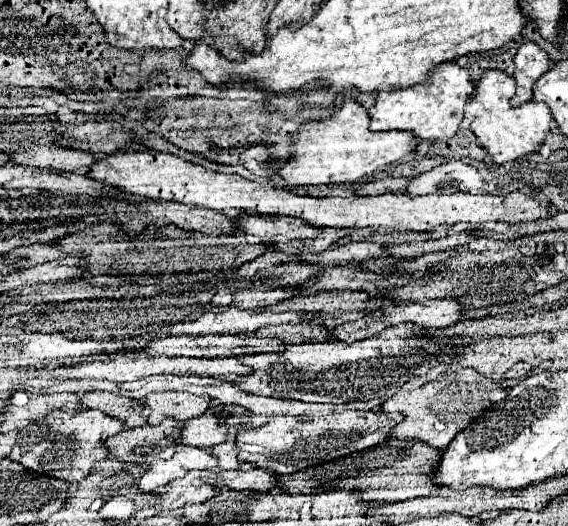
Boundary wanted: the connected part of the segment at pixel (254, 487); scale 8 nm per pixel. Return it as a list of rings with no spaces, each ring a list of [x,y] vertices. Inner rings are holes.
[[[246,469],[246,471],[236,471],[236,473],[222,473],[214,475],[208,479],[210,485],[214,487],[230,487],[234,491],[272,491],[278,485],[278,475],[266,473],[262,469]]]

